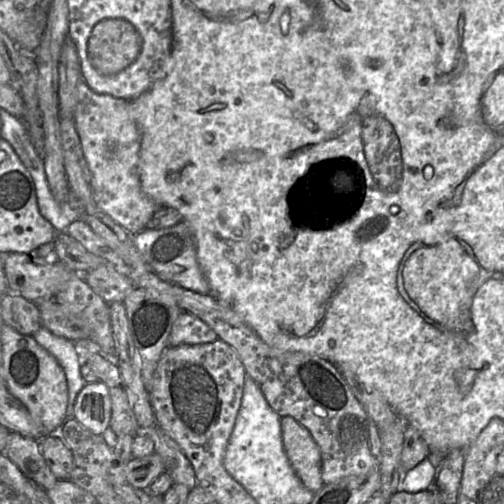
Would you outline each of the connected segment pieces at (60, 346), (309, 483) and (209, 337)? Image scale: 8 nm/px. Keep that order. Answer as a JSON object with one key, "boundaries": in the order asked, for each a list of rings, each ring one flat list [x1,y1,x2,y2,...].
{"boundaries":[[[41,326,33,335,36,342,53,355,63,368,68,385,68,404,66,419,73,417,74,405,78,394,87,383,81,374,81,354,75,346,75,342,54,335]],[[281,417,281,433,285,453,303,485,313,493,323,486,321,452,309,433,291,417]],[[182,312,173,323,168,347,210,343,218,339,217,334,201,319]]]}

